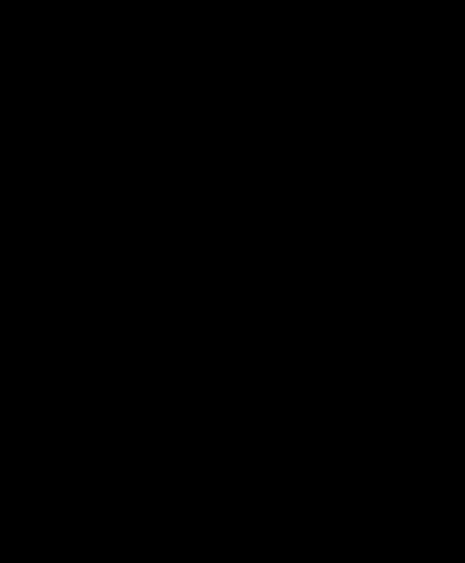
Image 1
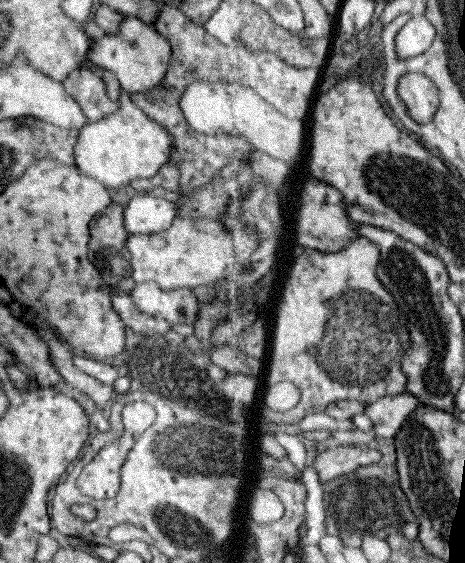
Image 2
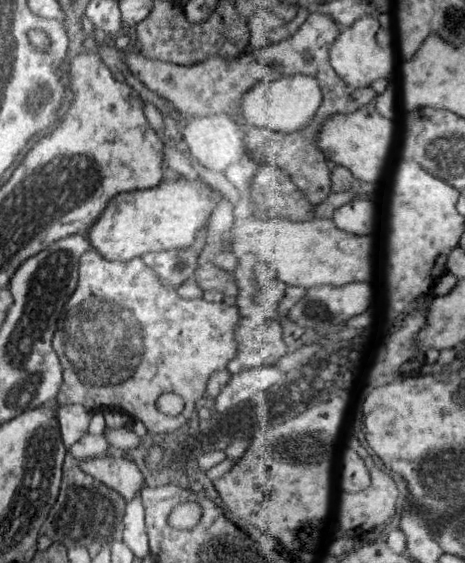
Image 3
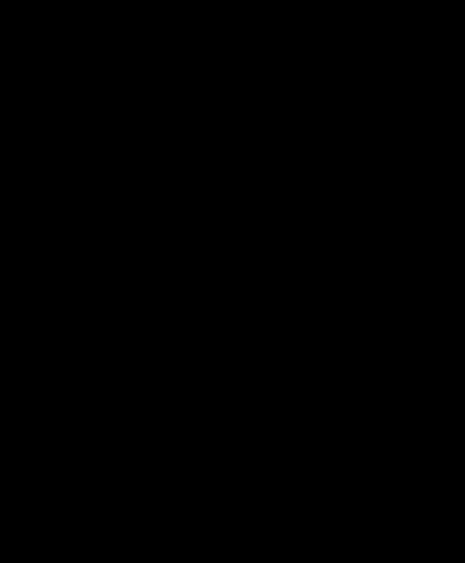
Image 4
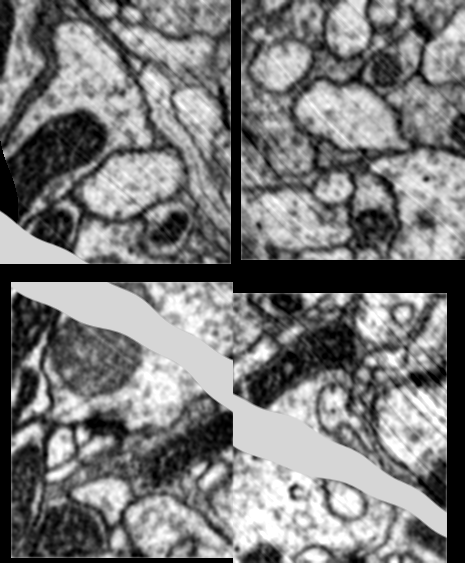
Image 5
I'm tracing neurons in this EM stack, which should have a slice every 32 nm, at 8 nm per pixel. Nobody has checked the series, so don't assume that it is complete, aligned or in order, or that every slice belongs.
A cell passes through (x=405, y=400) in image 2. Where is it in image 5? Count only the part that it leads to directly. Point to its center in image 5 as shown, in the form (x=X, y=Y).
(x=60, y=449)

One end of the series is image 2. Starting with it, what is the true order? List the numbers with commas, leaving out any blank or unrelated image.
2, 3, 5

